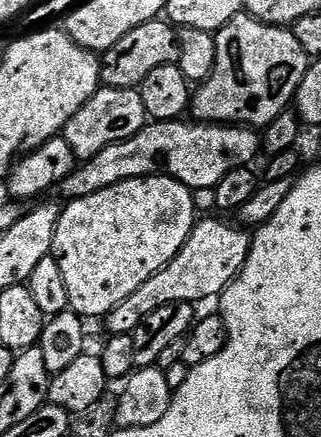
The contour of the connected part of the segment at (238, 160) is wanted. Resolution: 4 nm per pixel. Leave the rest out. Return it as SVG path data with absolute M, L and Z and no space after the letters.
M194 120L151 122L133 136L117 144L109 144L109 148L101 148L97 156L80 161L75 171L65 176L61 193L64 199L81 200L81 196L93 196L93 192L113 188L113 184L121 184L125 180L156 176L177 180L192 192L211 192L228 172L233 172L233 168L251 166L260 154L260 135L249 126Z

